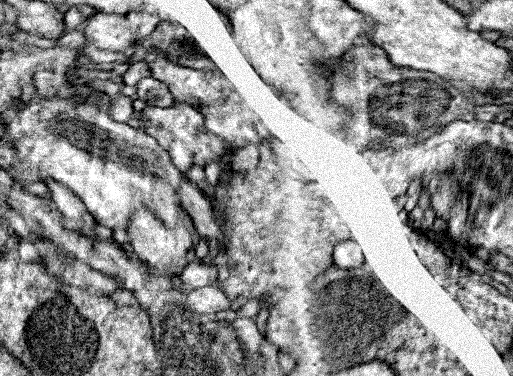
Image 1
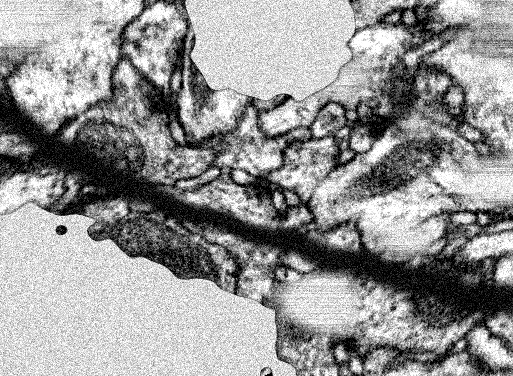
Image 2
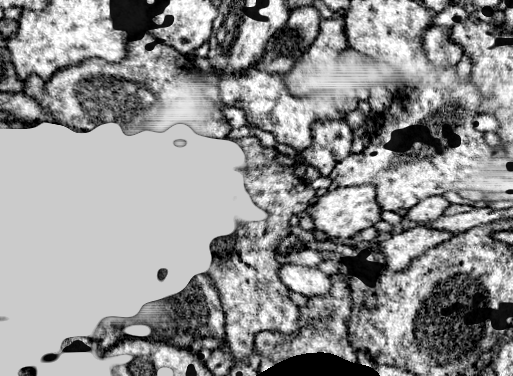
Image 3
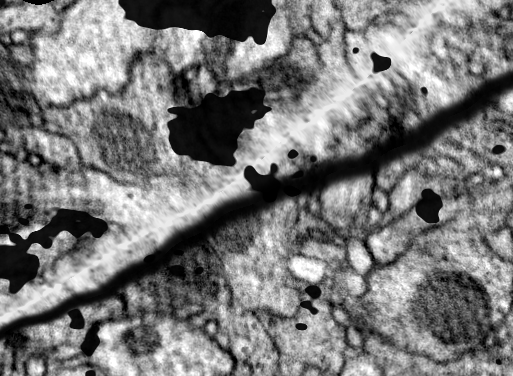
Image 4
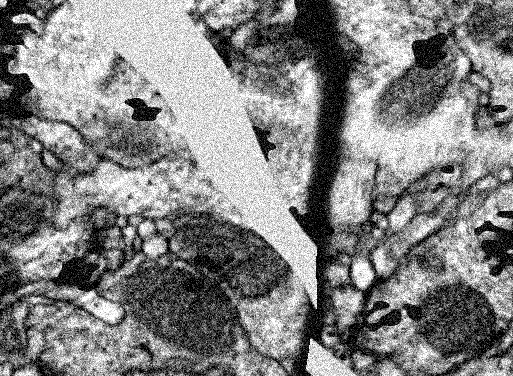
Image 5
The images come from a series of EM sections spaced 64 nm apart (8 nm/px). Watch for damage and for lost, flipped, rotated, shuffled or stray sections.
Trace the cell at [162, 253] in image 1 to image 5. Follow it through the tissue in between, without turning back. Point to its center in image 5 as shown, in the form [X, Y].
[348, 201]

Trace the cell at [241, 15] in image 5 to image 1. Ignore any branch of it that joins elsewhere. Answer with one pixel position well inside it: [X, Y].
[336, 26]

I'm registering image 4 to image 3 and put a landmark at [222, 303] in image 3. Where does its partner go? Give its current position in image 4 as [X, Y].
[230, 279]

